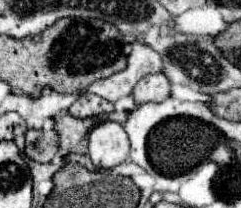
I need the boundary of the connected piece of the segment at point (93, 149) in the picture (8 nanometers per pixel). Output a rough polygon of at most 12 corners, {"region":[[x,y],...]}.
{"region":[[105,121],[89,133],[93,165],[113,169],[129,155],[123,125]]}

